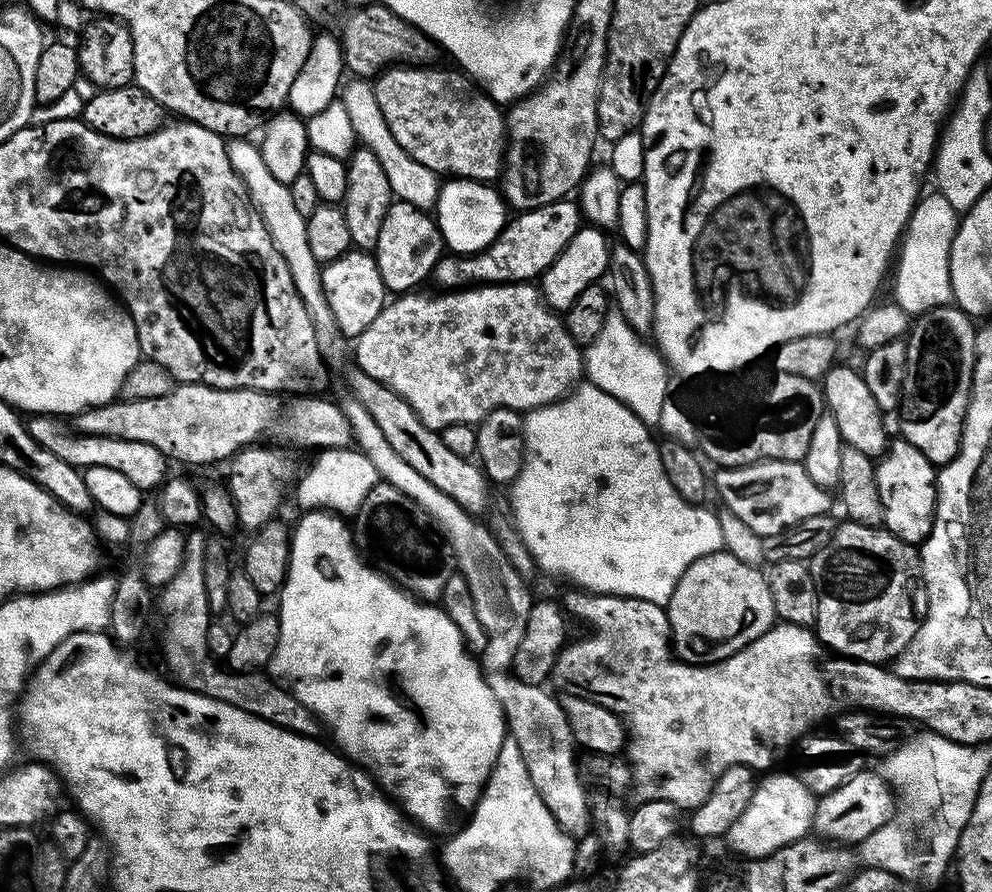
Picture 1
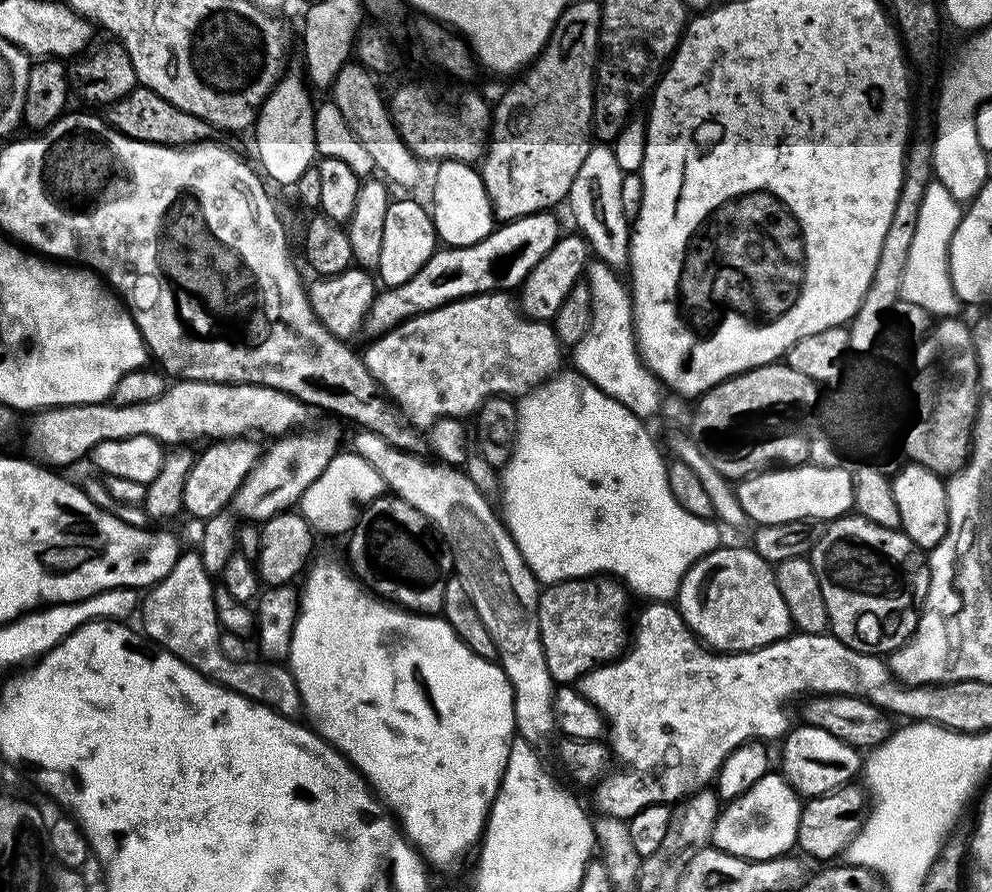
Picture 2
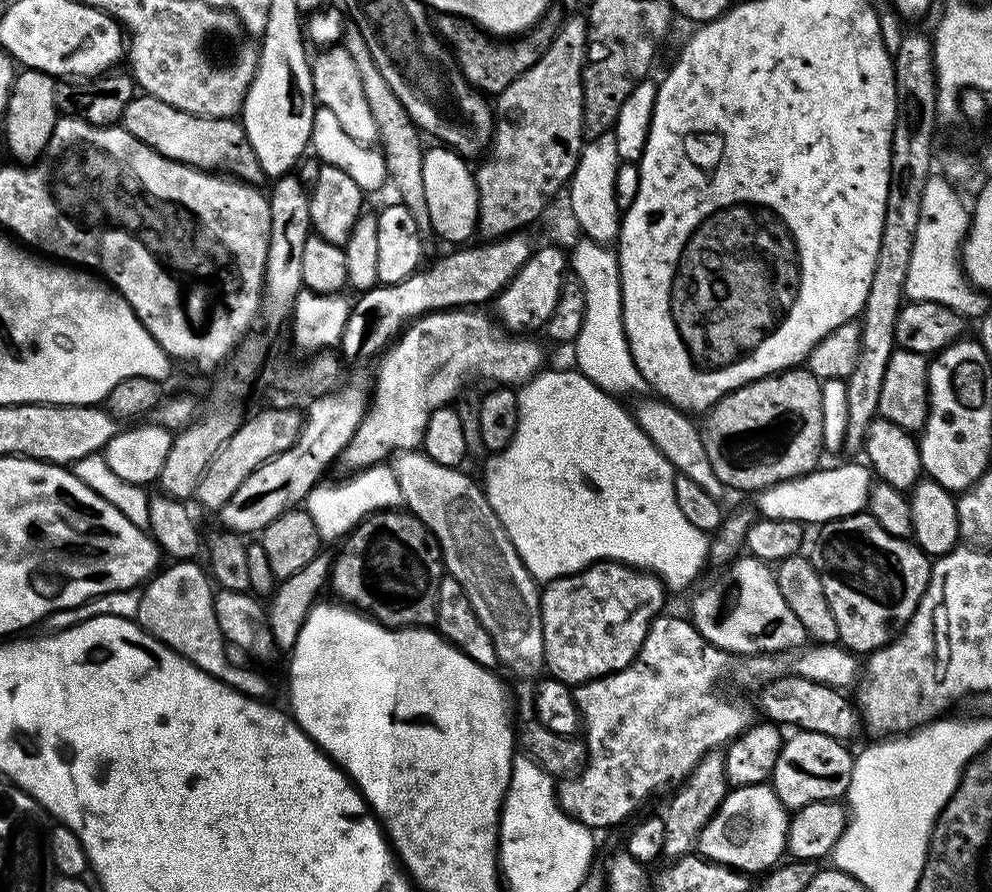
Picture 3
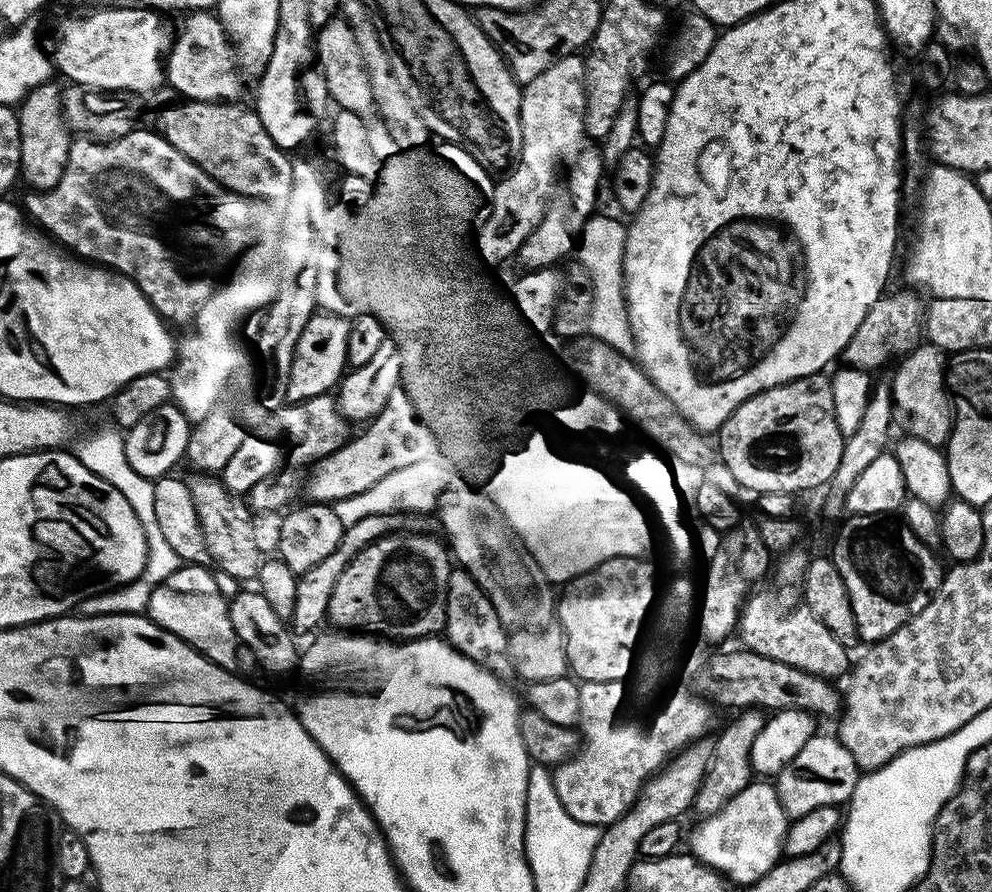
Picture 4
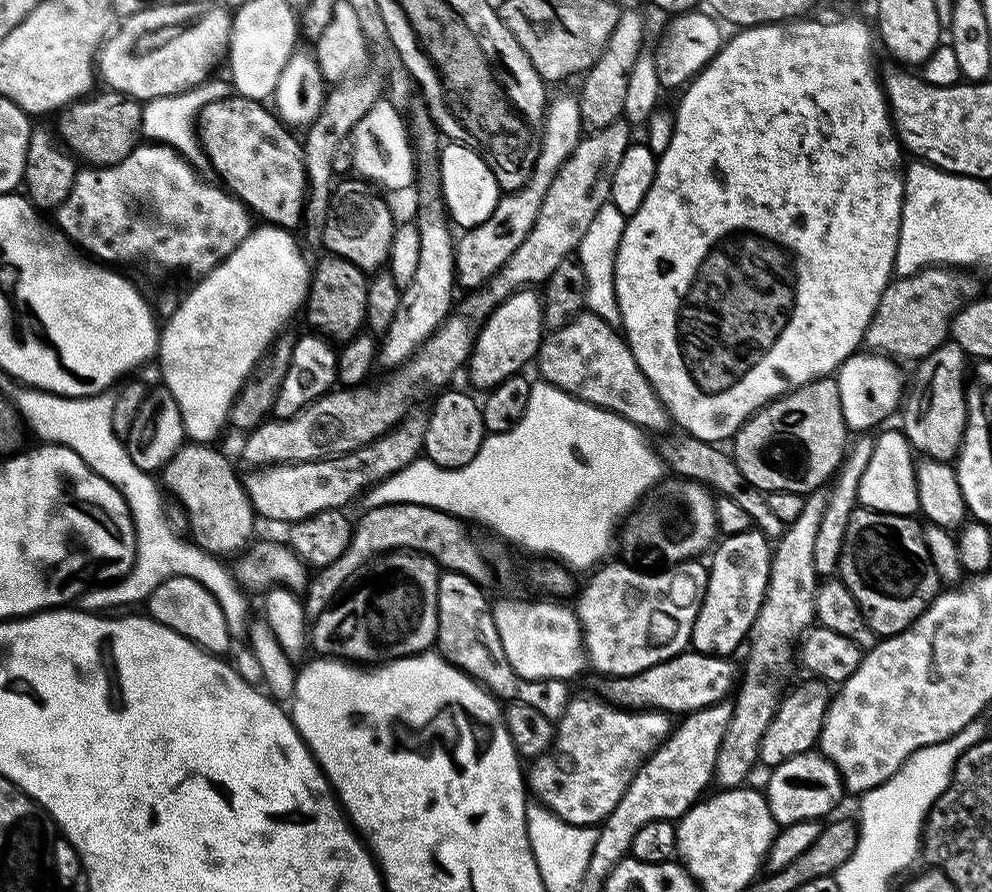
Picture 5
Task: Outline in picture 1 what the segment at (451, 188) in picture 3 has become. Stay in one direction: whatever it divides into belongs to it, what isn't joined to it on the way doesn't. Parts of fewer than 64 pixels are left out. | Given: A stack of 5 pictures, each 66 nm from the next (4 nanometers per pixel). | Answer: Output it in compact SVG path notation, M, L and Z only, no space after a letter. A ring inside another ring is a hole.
M448 178L441 183L440 193L436 199L434 209L434 219L440 228L440 236L444 240L445 245L453 253L471 254L480 252L483 248L489 248L491 244L498 238L498 234L503 230L505 224L510 219L510 208L506 203L503 195L499 191L496 192L491 183L481 182L478 180L462 180L459 178Z

